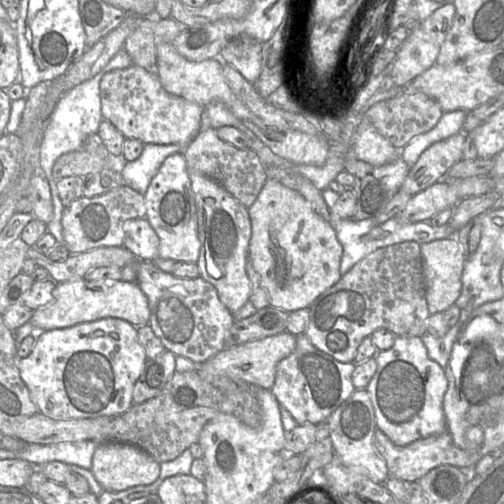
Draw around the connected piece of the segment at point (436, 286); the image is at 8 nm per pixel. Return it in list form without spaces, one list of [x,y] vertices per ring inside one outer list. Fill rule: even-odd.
[[[454,237],[421,244],[430,314],[443,313],[461,294],[465,257]]]

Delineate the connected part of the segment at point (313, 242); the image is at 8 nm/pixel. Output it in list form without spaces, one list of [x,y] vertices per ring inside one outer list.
[[[266,179],[256,200],[247,209],[251,222],[248,257],[260,276],[260,283],[268,295],[270,306],[287,312],[307,308],[317,297],[340,280],[343,248],[336,232],[331,222],[317,214],[311,203],[299,192],[277,180]]]

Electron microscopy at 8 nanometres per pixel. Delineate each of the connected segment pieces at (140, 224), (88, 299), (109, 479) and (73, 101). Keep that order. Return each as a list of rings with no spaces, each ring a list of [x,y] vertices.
[[[145,217],[126,221],[123,229],[125,233],[123,246],[137,259],[158,258],[159,237]]]
[[[83,278],[57,283],[50,304],[33,311],[31,323],[43,331],[71,327],[102,318],[120,318],[140,327],[149,323],[148,299],[136,282],[122,280],[94,280]]]
[[[103,442],[94,451],[91,472],[104,491],[121,491],[155,482],[160,463],[135,445]]]
[[[124,48],[121,49],[98,74],[75,86],[58,100],[46,126],[40,148],[40,166],[49,183],[53,202],[53,217],[46,225],[47,231],[55,237],[57,243],[63,243],[61,219],[65,206],[59,197],[56,181],[52,176],[54,163],[61,155],[82,149],[87,137],[91,134],[97,134],[100,122],[103,120],[100,99],[100,81],[102,77],[108,72],[116,69],[126,69],[132,65],[132,59],[127,51]]]

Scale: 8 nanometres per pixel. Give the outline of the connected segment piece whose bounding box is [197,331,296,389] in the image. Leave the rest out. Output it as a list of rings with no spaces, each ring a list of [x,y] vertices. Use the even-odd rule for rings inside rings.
[[[285,331],[237,346],[225,347],[206,362],[198,364],[197,370],[207,382],[211,376],[223,375],[233,380],[254,384],[259,388],[271,389],[275,382],[278,363],[292,354],[295,349],[296,335]]]

